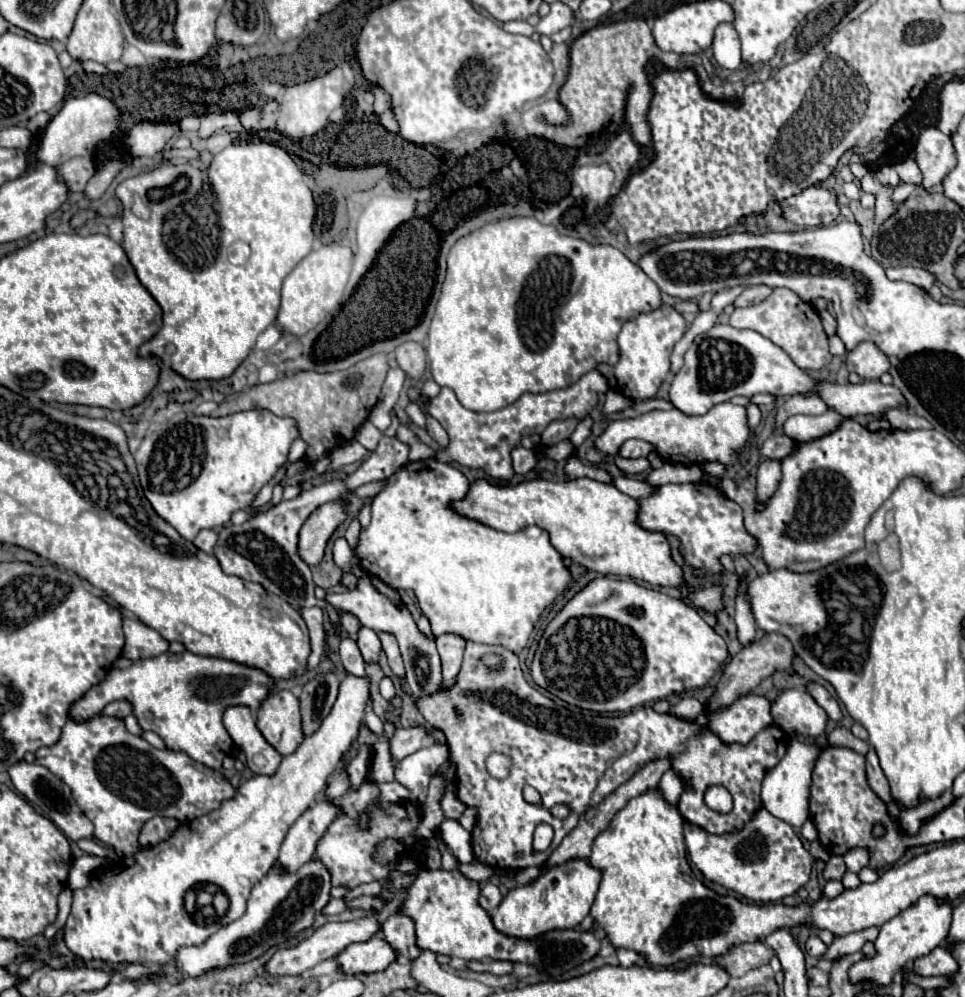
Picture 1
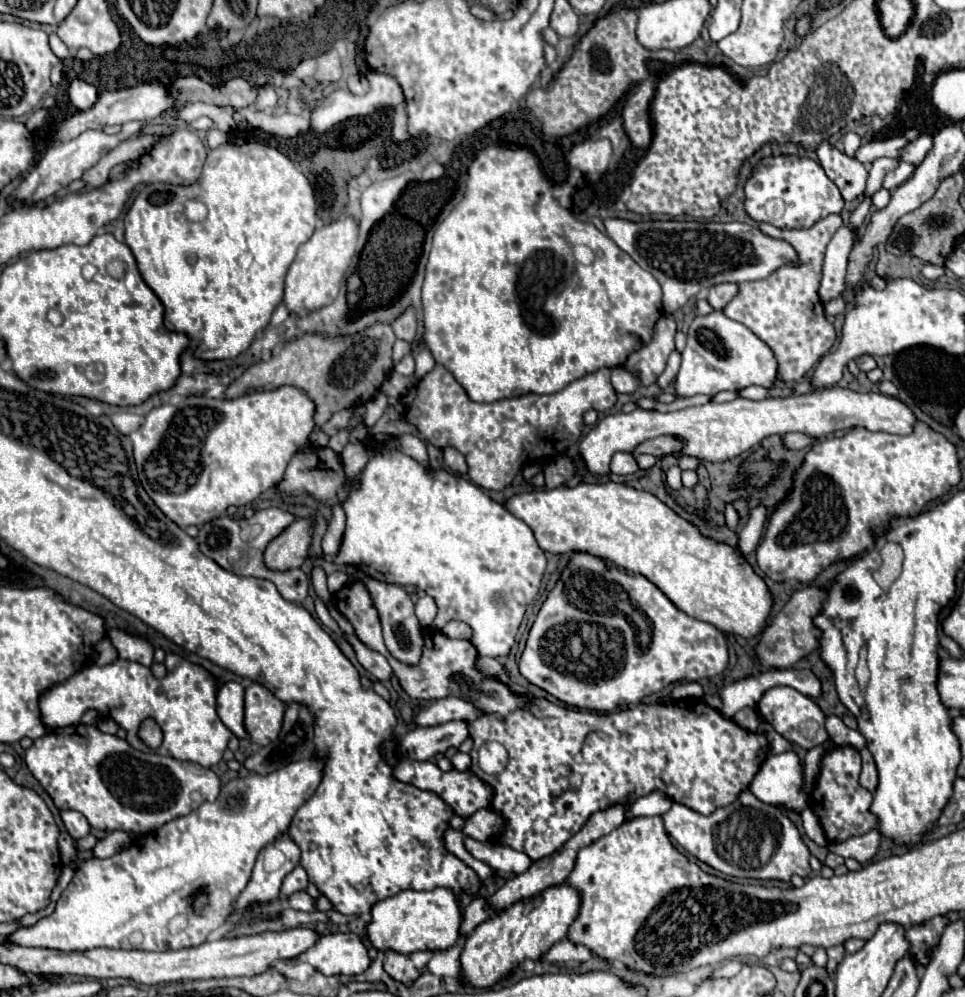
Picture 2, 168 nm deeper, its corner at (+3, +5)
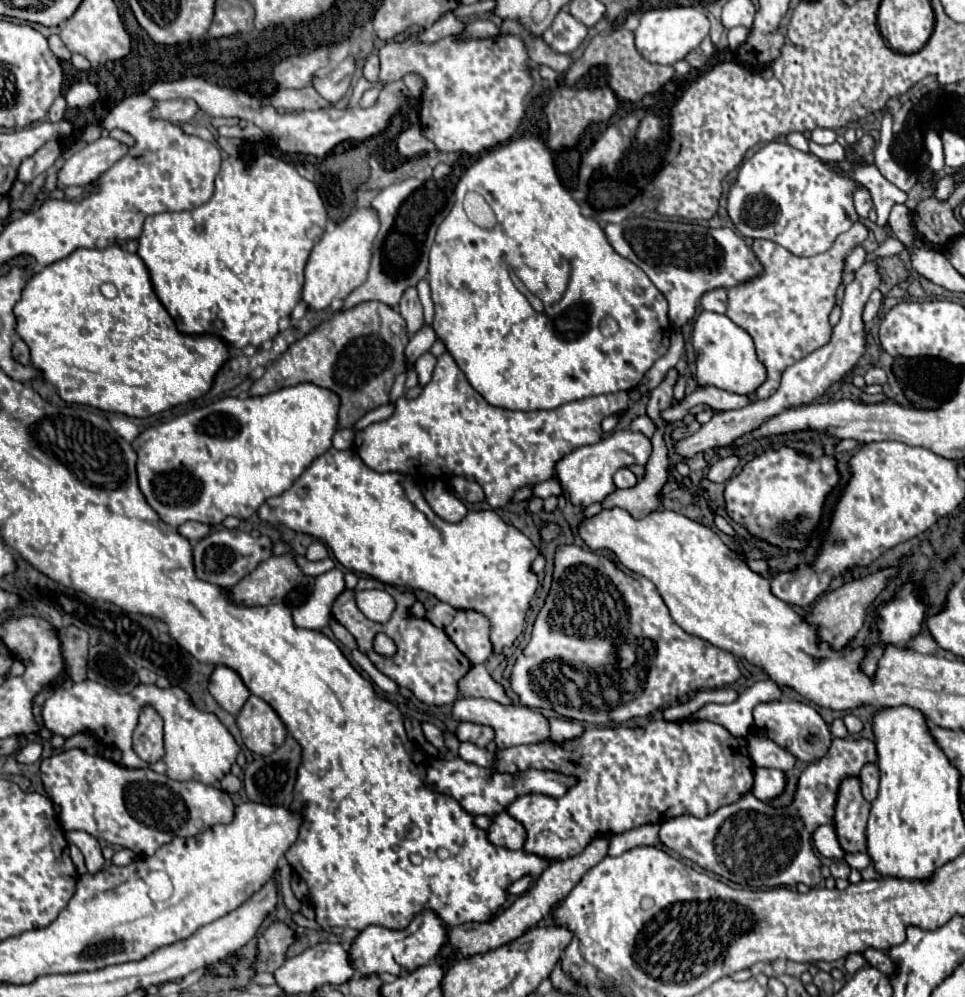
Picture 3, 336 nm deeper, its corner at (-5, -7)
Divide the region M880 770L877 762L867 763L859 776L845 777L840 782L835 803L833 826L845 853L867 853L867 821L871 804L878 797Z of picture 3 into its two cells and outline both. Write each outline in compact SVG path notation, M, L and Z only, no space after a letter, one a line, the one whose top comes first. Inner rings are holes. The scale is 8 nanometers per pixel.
M877 762L867 763L859 773L864 799L872 804L878 797L880 788L880 770Z
M859 776L840 782L833 826L845 853L867 853L867 821L870 802L864 799Z

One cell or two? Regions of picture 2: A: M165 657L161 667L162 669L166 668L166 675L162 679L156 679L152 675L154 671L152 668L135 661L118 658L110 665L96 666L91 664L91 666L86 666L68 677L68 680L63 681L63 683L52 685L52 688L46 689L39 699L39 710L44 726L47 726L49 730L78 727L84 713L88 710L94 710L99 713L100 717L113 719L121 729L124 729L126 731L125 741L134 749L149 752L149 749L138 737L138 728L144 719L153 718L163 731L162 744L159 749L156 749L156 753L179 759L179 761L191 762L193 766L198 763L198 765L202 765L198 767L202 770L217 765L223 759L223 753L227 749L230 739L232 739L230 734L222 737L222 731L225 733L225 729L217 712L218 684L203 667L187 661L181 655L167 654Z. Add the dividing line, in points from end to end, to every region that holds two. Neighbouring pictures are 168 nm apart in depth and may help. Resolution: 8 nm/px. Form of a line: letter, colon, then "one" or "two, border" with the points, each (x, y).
A: one

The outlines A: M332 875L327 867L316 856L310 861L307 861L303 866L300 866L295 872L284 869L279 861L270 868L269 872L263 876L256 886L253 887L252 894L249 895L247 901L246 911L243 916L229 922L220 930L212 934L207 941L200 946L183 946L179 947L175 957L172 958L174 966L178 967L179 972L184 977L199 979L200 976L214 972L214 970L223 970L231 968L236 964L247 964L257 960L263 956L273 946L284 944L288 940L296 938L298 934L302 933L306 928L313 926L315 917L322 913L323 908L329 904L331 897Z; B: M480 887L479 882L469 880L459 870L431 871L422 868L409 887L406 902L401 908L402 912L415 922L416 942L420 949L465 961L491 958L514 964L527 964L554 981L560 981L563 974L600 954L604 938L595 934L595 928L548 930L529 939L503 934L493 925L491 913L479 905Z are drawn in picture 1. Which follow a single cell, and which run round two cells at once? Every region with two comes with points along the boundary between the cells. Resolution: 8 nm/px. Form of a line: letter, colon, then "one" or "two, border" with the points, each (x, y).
A: one
B: one

